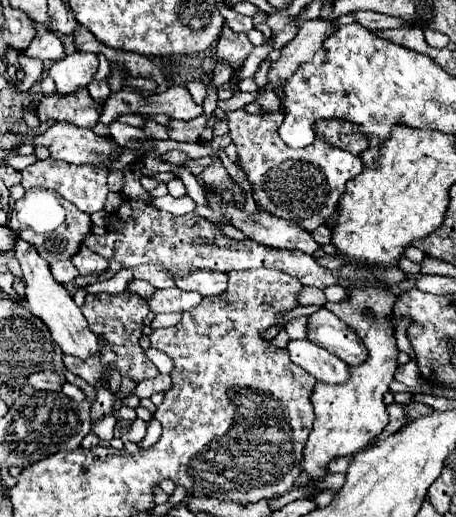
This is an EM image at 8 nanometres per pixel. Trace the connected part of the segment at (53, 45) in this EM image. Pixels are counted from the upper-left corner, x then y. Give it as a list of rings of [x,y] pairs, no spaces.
[[[33,22],[35,26],[35,38],[31,40],[31,44],[27,46],[27,50],[23,54],[31,56],[31,58],[41,58],[41,60],[59,60],[63,58],[63,44],[59,40],[59,36],[55,32],[51,32],[45,24]]]

